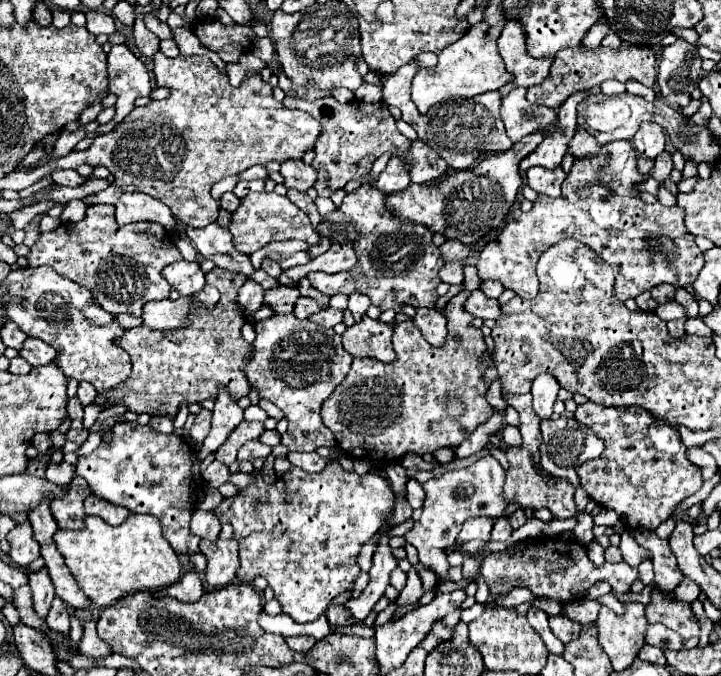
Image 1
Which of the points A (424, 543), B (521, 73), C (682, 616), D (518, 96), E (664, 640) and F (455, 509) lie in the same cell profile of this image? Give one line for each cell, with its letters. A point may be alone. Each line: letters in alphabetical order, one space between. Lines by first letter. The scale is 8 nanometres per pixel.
A F
B
C
D
E

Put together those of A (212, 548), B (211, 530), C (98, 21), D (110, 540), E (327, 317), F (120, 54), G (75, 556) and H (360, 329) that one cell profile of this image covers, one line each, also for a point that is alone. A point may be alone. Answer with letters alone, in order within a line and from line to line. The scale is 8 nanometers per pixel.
A
B
C
D G
E
F
H

